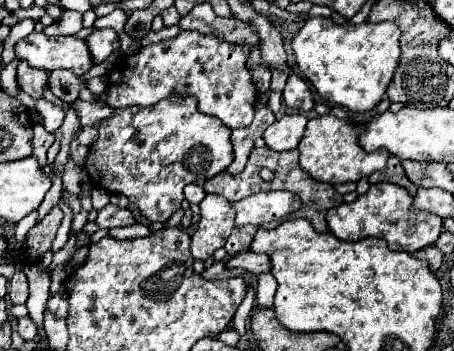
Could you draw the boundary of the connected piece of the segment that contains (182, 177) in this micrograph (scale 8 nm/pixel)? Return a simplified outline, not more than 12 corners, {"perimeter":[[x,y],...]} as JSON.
{"perimeter":[[196,98],[118,108],[90,182],[150,222],[234,158]]}

